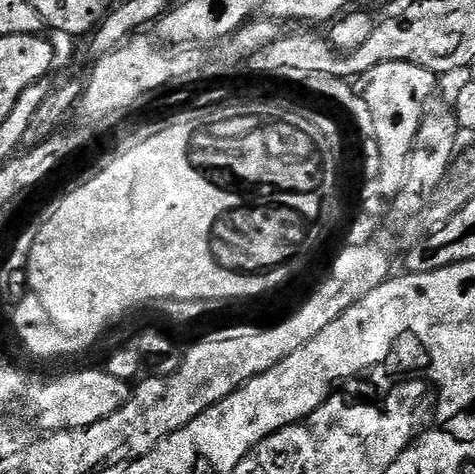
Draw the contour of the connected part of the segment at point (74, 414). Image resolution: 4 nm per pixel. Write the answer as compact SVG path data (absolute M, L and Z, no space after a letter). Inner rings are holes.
M107 369L101 371L73 371L70 375L61 375L58 379L49 379L37 388L30 390L29 411L32 422L42 432L74 431L95 425L95 421L103 421L111 417L128 401L131 387L128 382L119 377L111 377Z

